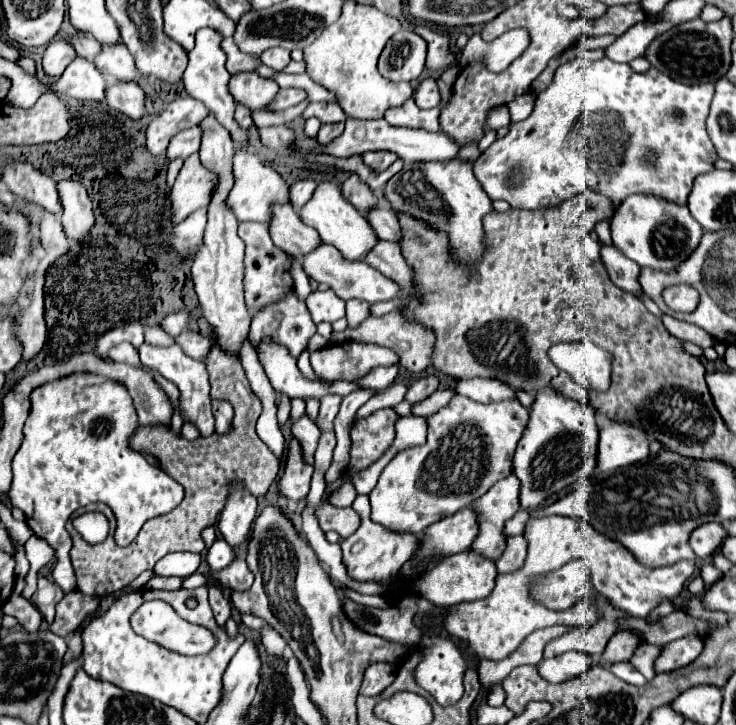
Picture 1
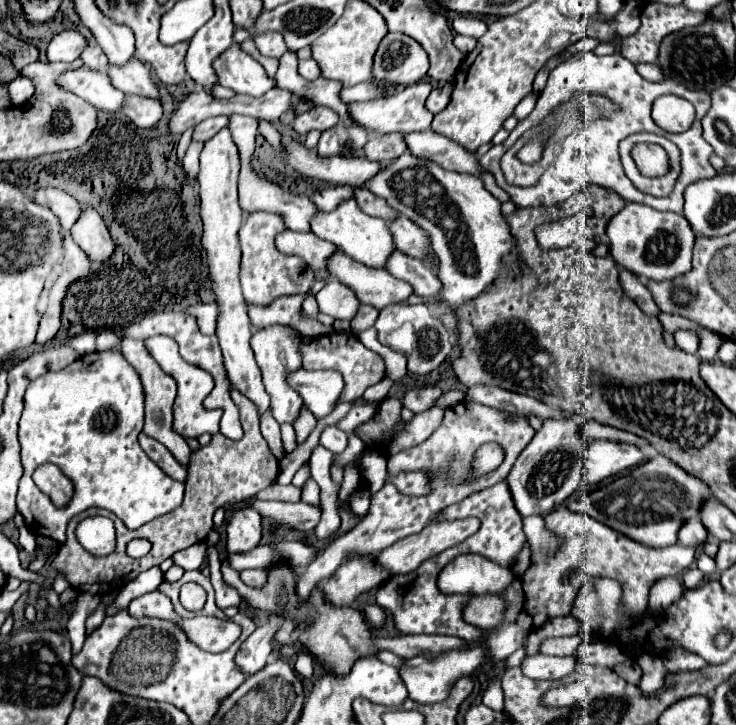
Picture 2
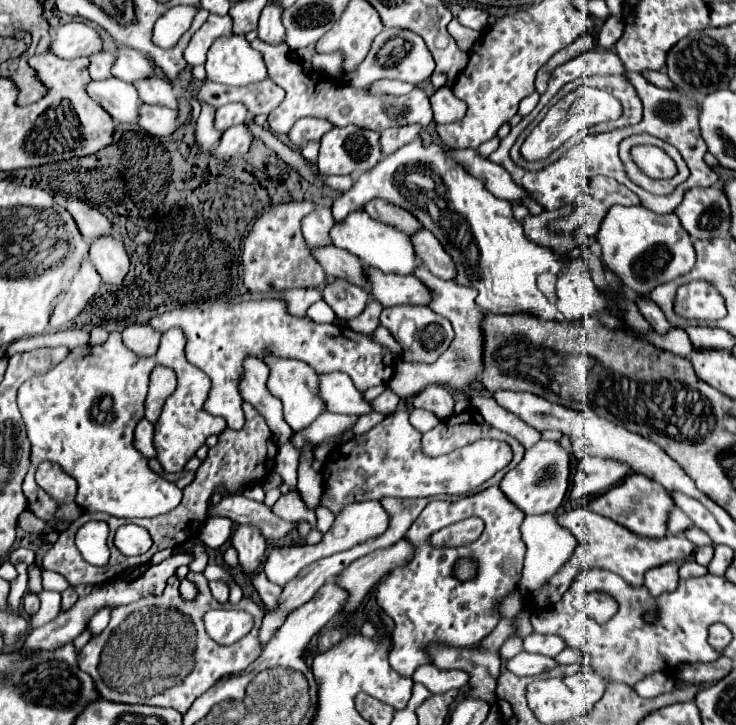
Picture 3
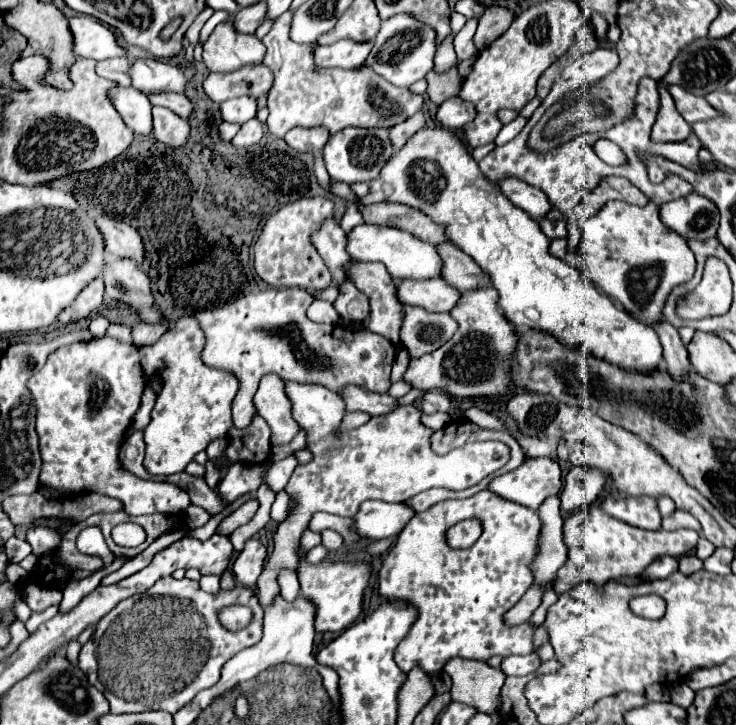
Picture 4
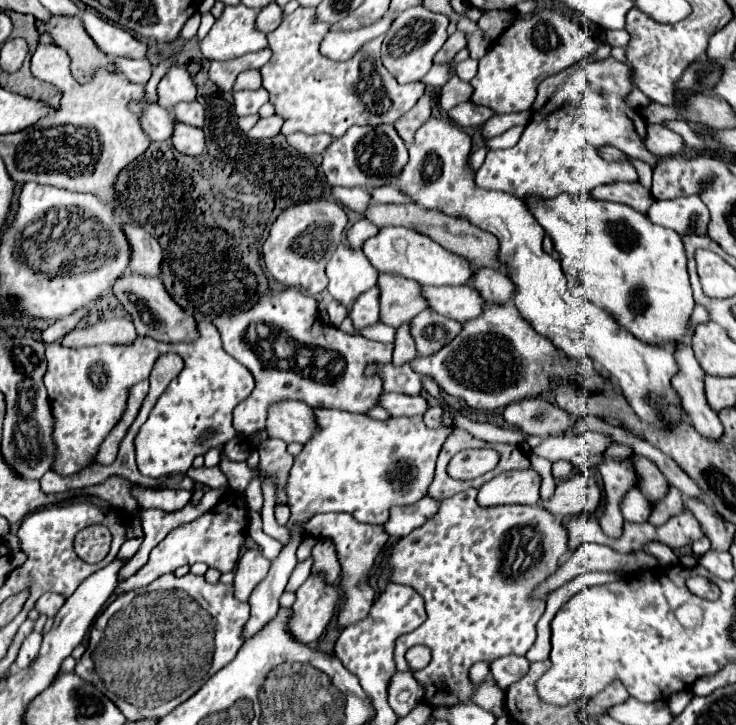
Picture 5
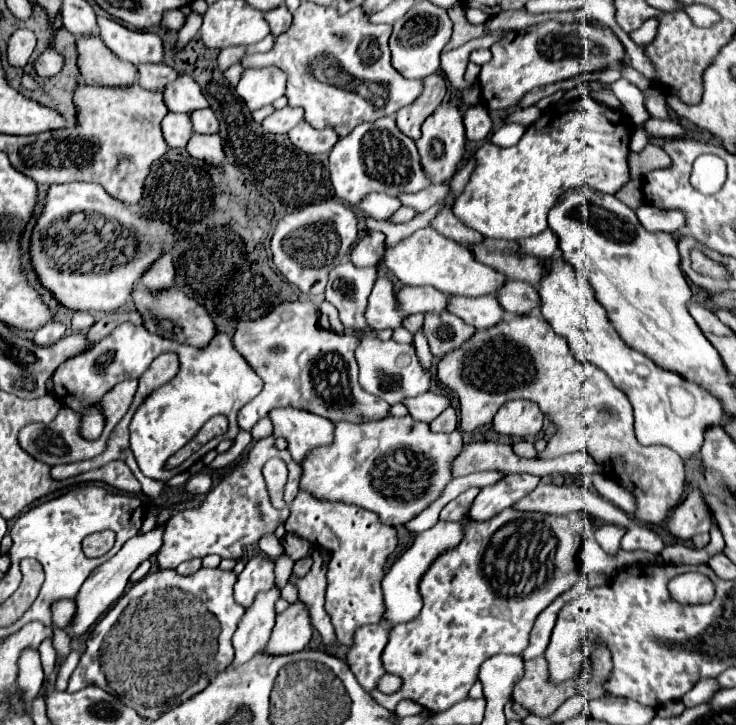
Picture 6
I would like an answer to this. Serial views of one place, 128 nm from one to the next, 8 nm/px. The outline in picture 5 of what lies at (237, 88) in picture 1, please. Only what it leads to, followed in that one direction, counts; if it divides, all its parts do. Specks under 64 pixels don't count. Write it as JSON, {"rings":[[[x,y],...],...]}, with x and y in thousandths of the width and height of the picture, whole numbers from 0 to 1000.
{"rings":[[[323,6],[307,8],[280,52],[272,58],[283,83],[315,83],[364,63],[361,47],[348,39],[348,14]]]}

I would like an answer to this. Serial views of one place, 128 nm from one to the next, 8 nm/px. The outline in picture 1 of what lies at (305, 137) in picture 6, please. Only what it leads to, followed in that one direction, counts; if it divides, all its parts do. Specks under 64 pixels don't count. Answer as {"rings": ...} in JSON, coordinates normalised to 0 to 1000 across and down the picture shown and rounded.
{"rings":[[[424,141],[416,152],[413,152],[413,157],[410,157],[410,163],[413,166],[418,166],[418,163],[432,163],[438,171],[451,171],[451,168],[467,168],[467,154],[465,154],[465,149],[454,141],[448,141],[448,143],[443,143],[443,141]]]}

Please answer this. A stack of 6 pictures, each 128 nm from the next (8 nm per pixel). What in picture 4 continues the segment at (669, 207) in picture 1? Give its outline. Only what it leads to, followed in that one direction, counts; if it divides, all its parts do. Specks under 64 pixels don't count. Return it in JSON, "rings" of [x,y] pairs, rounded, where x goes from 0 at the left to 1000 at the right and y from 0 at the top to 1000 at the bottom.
{"rings":[[[826,279],[821,281],[807,298],[802,298],[793,312],[791,312],[791,331],[785,337],[785,353],[791,356],[791,378],[793,383],[818,406],[823,406],[829,414],[840,417],[859,439],[880,447],[880,450],[891,450],[894,444],[902,441],[899,425],[902,417],[908,411],[908,406],[924,394],[932,392],[935,386],[940,386],[943,381],[943,353],[940,345],[935,342],[932,331],[913,320],[910,314],[905,314],[902,309],[897,309],[894,301],[894,287],[891,281],[882,279],[880,284],[870,287],[870,284],[859,284],[851,279]]]}

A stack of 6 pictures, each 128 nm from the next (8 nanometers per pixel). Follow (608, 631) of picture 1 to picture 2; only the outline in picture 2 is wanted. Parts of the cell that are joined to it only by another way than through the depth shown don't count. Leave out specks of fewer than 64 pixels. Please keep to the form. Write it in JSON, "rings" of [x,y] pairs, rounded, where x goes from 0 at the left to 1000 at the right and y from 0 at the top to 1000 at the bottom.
{"rings":[[[789,876],[742,881],[734,888],[734,899],[745,905],[780,905],[788,886],[793,886]]]}

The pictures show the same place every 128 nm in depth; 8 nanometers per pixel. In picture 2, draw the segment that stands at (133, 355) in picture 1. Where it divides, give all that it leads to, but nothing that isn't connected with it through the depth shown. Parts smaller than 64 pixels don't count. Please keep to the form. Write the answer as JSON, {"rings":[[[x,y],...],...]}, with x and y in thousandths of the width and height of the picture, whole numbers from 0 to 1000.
{"rings":[[[136,458],[130,463],[130,480],[133,483],[147,483],[147,480],[158,480],[163,474],[163,466],[152,458]]]}

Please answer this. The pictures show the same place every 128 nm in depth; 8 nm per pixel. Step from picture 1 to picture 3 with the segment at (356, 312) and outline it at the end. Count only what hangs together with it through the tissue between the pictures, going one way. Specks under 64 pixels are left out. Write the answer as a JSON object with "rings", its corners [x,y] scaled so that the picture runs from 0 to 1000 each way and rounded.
{"rings":[[[503,414],[500,425],[489,436],[473,441],[473,450],[478,455],[484,455],[484,458],[508,458],[514,452],[514,447],[516,447],[514,444],[516,430],[519,430],[519,419],[514,419],[511,414]]]}

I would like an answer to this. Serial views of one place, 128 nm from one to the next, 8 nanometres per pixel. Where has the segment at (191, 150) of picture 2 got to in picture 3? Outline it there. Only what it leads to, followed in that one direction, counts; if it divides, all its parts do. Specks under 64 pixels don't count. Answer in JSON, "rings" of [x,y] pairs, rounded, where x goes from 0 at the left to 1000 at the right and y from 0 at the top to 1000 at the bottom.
{"rings":[[[272,141],[272,146],[274,146],[274,154],[272,154],[272,163],[266,168],[266,193],[277,207],[283,207],[299,196],[302,182],[291,177],[293,149],[288,149],[285,143],[274,143],[274,141]]]}

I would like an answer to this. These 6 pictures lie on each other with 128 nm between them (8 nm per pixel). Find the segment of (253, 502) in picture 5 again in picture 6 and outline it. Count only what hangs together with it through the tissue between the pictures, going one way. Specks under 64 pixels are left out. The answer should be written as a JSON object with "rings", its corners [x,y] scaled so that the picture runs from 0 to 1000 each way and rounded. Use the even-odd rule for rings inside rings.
{"rings":[[[363,572],[360,577],[356,577],[341,593],[342,604],[346,610],[364,603],[371,594],[371,585],[363,575],[365,574]],[[372,737],[359,739],[359,742],[351,748],[351,753],[353,753],[353,759],[356,759],[364,770],[370,770],[370,772],[375,772],[378,767],[386,764],[386,753],[380,750],[378,742],[372,742]]]}

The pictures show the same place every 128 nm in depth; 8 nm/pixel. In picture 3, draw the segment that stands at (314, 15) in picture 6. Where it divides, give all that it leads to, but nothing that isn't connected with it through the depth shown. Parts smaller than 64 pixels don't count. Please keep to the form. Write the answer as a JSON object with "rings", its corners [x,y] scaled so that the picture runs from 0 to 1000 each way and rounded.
{"rings":[[[345,55],[342,66],[353,69],[359,74],[359,86],[364,91],[364,105],[386,121],[389,132],[380,141],[378,149],[372,149],[364,157],[364,174],[372,185],[391,185],[394,177],[399,174],[402,166],[413,160],[429,160],[451,168],[454,174],[489,174],[500,179],[519,182],[530,174],[549,174],[549,171],[573,171],[576,177],[587,168],[587,149],[582,141],[582,132],[576,130],[573,121],[560,124],[552,132],[530,132],[530,130],[516,130],[505,132],[500,121],[481,121],[481,119],[465,119],[454,110],[446,110],[443,105],[432,99],[418,99],[413,97],[413,88],[405,83],[394,80],[394,66],[389,58],[383,61],[364,61],[356,55]]]}

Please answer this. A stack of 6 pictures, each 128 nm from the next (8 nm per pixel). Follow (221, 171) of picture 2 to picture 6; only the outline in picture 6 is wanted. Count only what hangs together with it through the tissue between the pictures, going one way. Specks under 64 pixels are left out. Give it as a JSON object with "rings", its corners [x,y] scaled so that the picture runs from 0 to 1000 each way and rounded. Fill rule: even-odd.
{"rings":[[[389,146],[383,152],[375,152],[370,160],[364,160],[356,171],[361,182],[370,185],[389,185],[391,179],[397,179],[405,168],[413,166],[413,149],[399,149],[399,146]],[[372,563],[367,577],[372,582],[372,601],[389,604],[391,621],[405,640],[410,640],[427,618],[454,610],[454,585],[438,574],[424,574],[424,568]]]}

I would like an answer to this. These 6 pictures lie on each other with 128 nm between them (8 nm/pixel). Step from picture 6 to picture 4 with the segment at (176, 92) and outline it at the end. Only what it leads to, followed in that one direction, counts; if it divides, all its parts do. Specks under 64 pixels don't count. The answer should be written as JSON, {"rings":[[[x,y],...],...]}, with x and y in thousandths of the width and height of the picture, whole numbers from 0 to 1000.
{"rings":[[[196,80],[196,83],[182,83],[179,88],[179,119],[196,127],[198,132],[204,130],[217,130],[217,127],[250,127],[253,121],[253,105],[250,99],[228,86],[217,86],[209,80]]]}

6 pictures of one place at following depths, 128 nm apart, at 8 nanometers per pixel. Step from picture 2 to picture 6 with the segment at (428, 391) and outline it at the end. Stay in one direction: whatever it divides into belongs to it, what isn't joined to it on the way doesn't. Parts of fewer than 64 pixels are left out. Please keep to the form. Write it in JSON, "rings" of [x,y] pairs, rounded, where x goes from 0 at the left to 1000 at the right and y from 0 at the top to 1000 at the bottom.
{"rings":[[[606,563],[598,577],[584,582],[587,596],[617,596],[620,593],[620,568],[617,563]]]}

